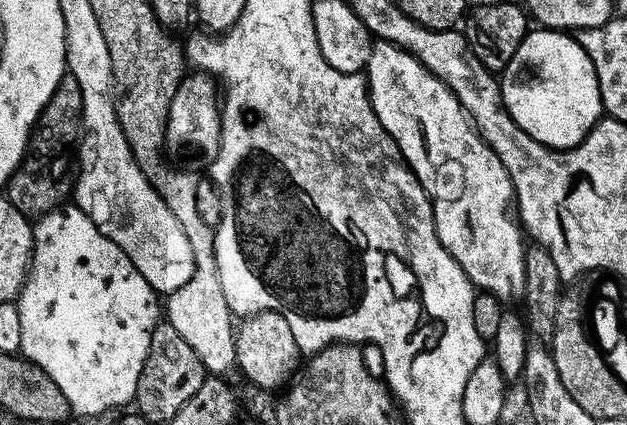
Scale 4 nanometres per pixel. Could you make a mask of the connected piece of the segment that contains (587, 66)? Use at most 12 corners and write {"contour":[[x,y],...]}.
{"contour":[[532,28],[499,75],[534,140],[579,144],[602,117],[590,56]]}

